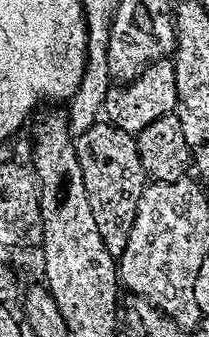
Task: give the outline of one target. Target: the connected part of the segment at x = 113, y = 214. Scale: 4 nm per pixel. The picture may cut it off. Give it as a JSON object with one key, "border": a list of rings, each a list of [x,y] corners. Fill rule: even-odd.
{"border":[[[97,121],[90,129],[79,132],[74,139],[78,161],[82,165],[82,181],[86,181],[86,197],[90,201],[90,213],[94,213],[94,225],[98,225],[98,233],[102,237],[102,245],[114,257],[120,256],[126,249],[126,241],[130,241],[130,229],[134,225],[134,217],[138,213],[138,201],[146,186],[146,176],[142,169],[142,161],[138,161],[136,137],[118,129],[107,121]]]}

